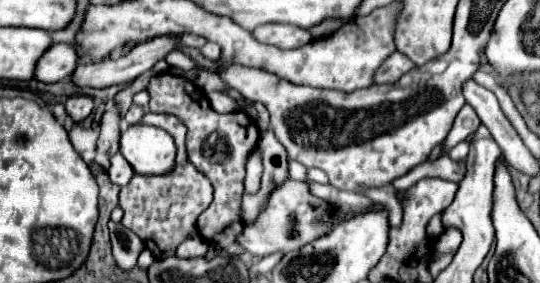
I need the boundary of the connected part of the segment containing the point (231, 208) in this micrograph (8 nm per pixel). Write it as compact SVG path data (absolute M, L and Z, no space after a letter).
M172 72L156 74L152 76L148 84L148 94L150 94L150 112L162 112L162 114L174 114L180 118L180 122L186 126L186 150L188 150L188 160L204 174L210 178L214 186L214 200L212 204L200 214L198 218L198 230L204 240L210 244L220 246L222 252L240 256L244 250L234 242L236 234L242 232L242 216L240 216L240 206L242 206L242 194L244 194L244 166L246 166L246 156L254 150L258 142L258 128L256 124L248 118L246 112L232 112L232 114L218 114L210 108L204 92L194 86L194 82L176 76Z

